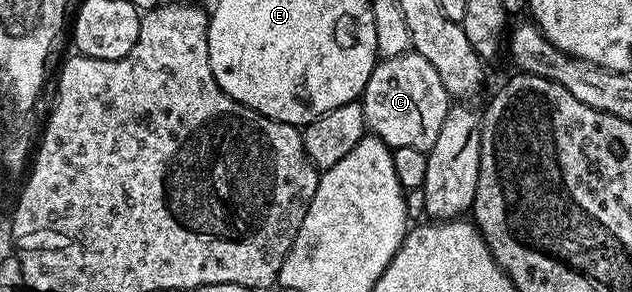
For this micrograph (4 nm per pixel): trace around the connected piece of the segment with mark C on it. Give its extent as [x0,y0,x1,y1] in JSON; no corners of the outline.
[360,51,452,151]

